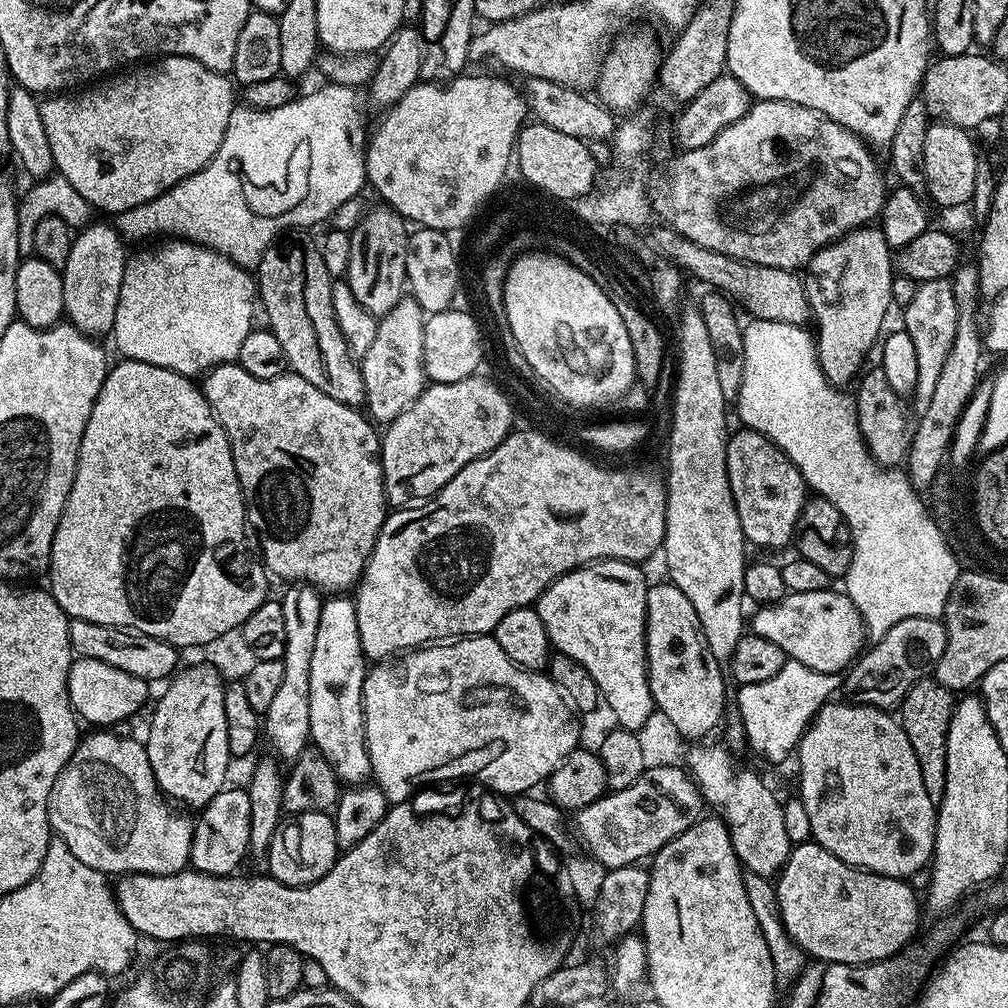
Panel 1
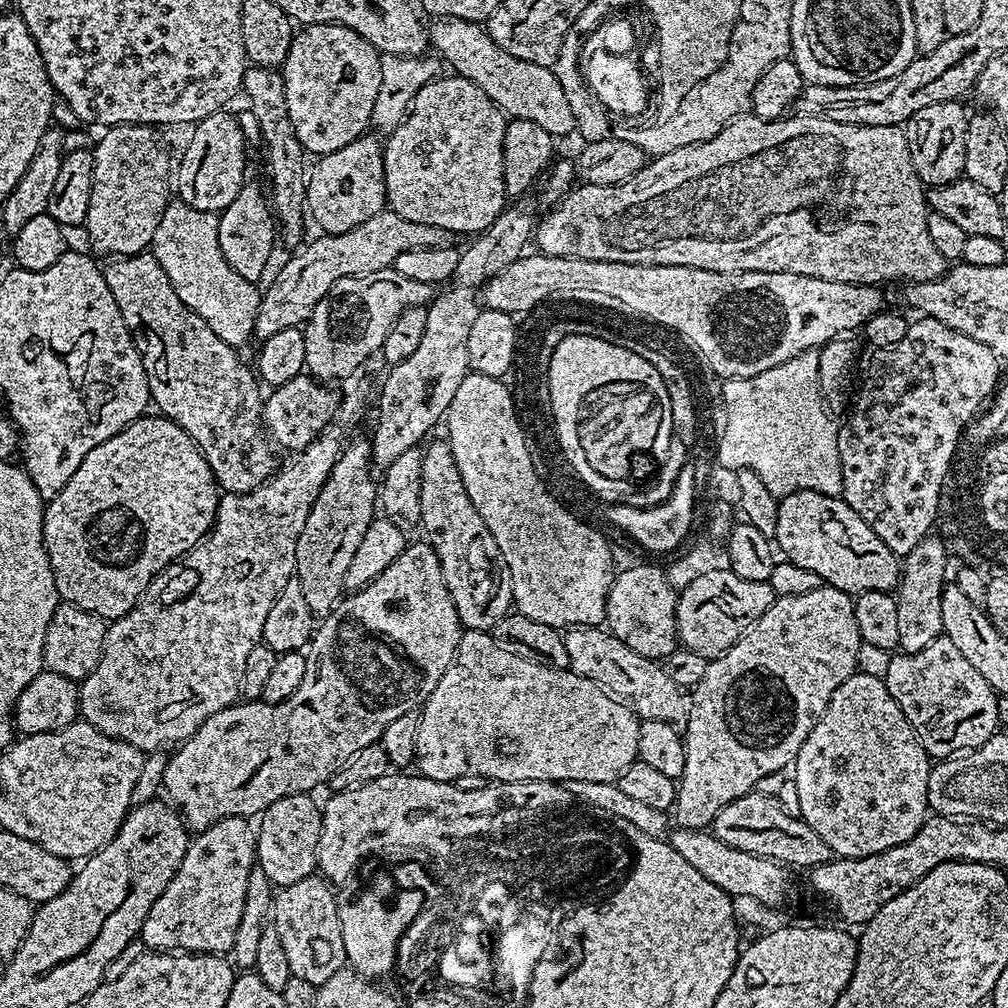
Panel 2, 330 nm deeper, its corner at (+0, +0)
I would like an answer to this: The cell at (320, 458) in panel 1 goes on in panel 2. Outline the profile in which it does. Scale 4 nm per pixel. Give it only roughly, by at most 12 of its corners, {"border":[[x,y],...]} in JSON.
{"border":[[151,255],[106,279],[151,403],[225,493],[260,472],[262,384]]}

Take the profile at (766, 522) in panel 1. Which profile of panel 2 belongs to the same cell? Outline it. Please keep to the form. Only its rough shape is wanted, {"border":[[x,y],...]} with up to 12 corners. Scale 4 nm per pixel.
{"border":[[840,496],[776,504],[783,559],[841,590],[891,593],[892,552]]}

